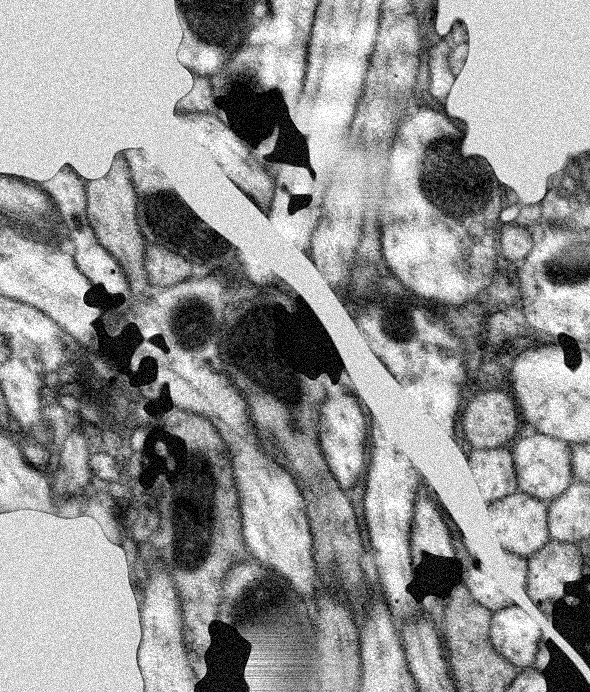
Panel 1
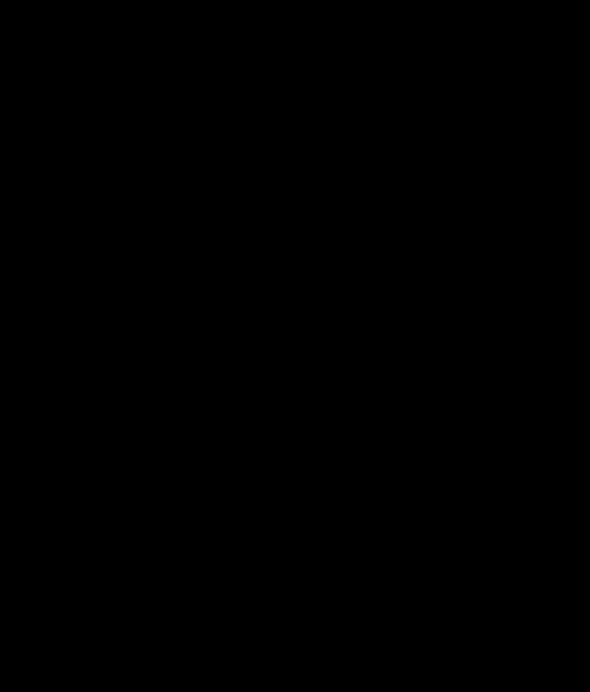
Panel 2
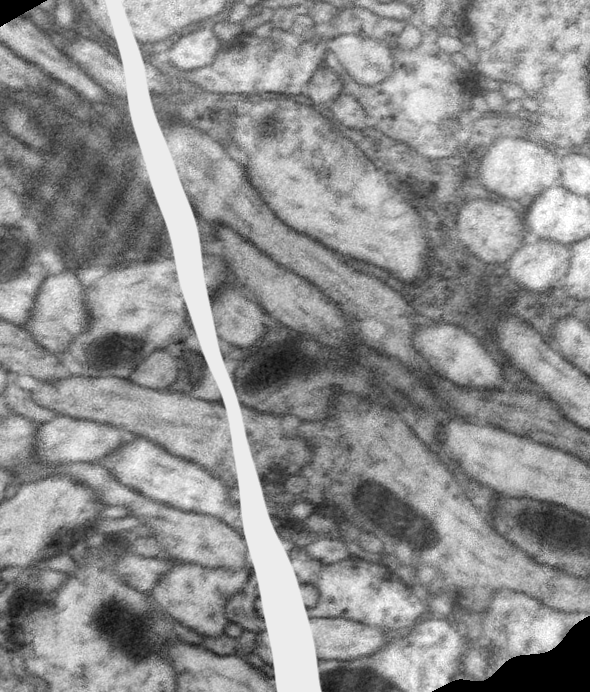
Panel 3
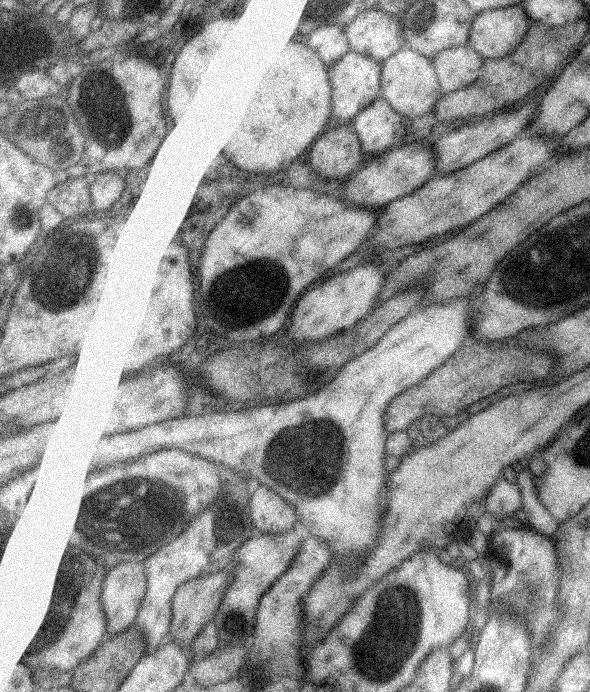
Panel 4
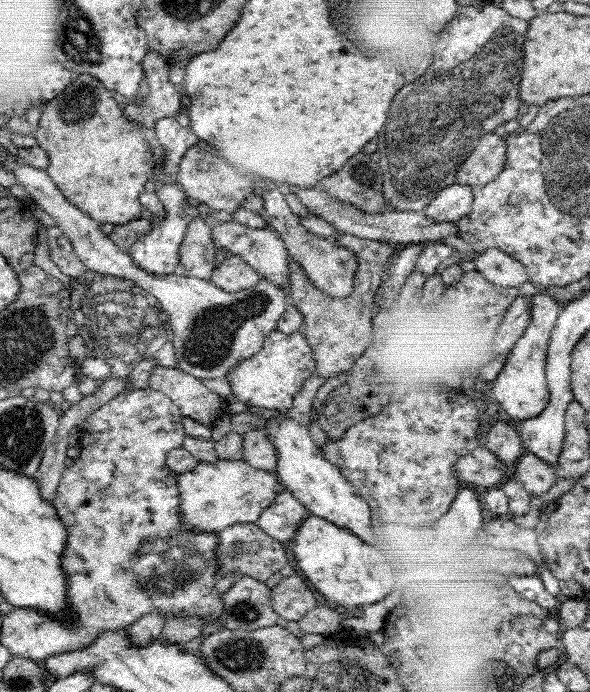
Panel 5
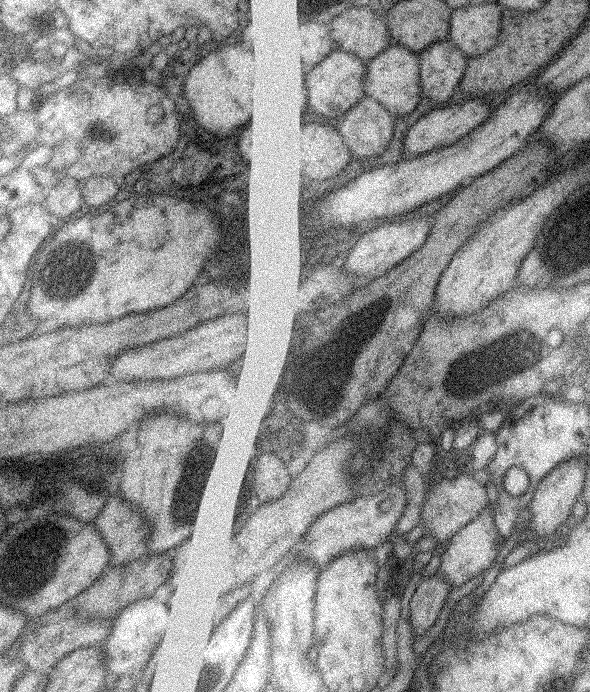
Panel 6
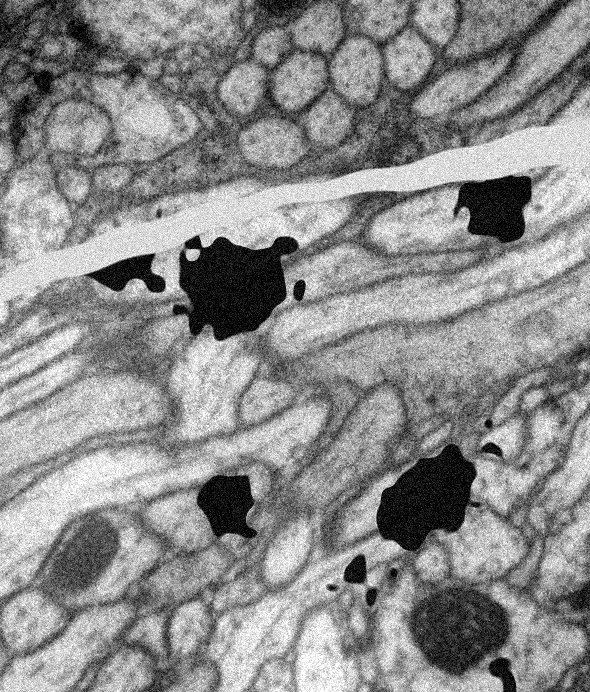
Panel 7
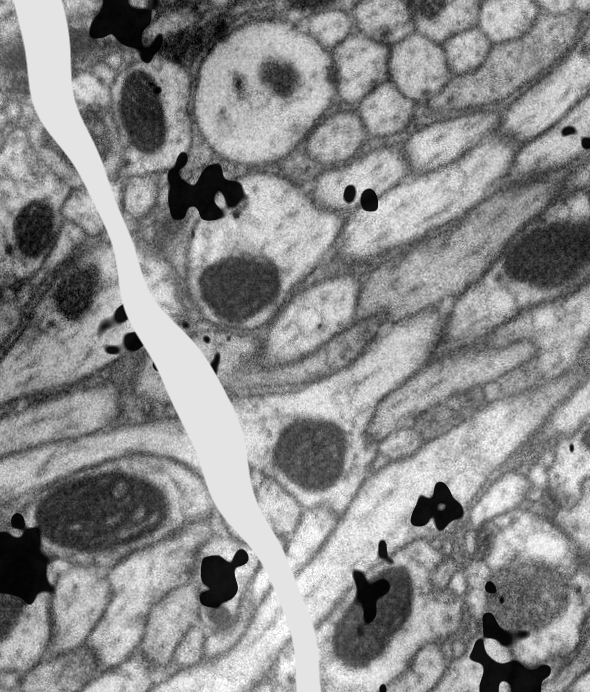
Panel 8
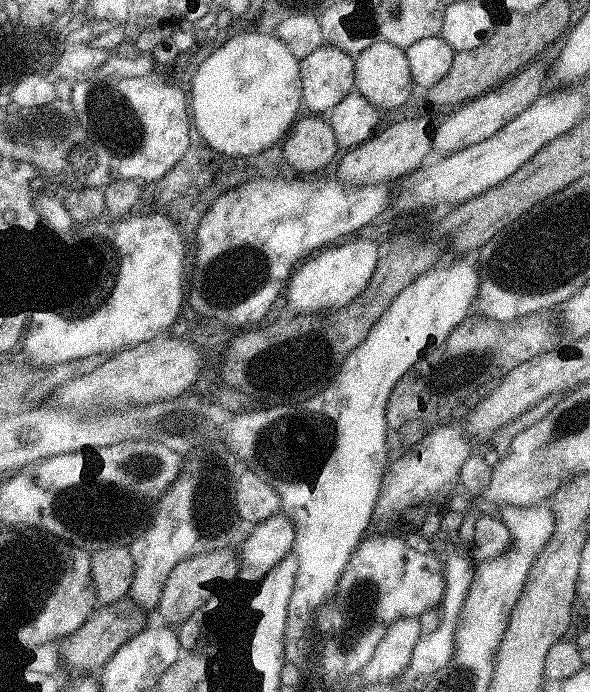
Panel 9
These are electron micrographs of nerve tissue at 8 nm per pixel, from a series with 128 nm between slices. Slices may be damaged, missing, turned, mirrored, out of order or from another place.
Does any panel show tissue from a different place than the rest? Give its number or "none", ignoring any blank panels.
5

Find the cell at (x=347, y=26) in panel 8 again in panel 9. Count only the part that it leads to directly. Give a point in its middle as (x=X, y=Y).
(x=304, y=35)

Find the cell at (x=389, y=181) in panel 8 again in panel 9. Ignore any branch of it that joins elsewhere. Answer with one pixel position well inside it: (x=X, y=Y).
(x=399, y=151)

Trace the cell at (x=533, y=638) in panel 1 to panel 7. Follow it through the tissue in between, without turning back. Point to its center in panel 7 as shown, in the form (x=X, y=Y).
(x=437, y=16)

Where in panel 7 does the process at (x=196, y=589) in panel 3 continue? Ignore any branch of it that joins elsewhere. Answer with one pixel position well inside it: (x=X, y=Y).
(x=482, y=547)

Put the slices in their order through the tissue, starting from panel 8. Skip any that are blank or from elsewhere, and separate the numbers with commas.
8, 4, 9, 1, 6, 3, 7

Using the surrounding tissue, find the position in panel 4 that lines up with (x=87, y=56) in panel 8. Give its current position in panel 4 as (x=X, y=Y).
(x=55, y=56)

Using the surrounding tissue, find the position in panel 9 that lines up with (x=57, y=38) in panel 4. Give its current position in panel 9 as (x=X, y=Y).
(x=71, y=45)

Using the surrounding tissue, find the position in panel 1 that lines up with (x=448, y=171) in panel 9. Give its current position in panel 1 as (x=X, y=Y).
(x=380, y=567)

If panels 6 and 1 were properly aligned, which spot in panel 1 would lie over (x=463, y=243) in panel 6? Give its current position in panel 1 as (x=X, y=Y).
(x=318, y=534)

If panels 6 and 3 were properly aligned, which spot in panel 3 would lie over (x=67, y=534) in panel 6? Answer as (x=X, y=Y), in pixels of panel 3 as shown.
(x=11, y=263)

